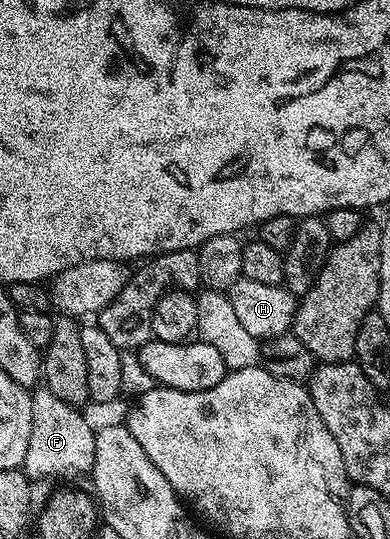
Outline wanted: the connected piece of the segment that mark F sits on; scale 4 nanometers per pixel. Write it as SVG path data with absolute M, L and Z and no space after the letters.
M38 387L32 394L32 433L27 454L21 463L26 476L44 480L89 474L96 459L95 426L90 426L89 419L80 413L79 406L70 405L49 389Z

